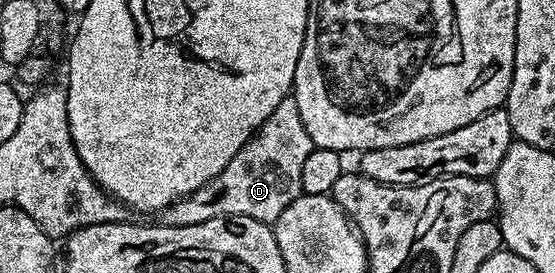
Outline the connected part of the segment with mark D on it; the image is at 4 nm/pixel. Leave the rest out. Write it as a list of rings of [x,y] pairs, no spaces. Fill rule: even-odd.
[[[288,97],[269,113],[269,117],[252,135],[250,141],[239,150],[237,157],[217,173],[201,189],[172,203],[161,212],[161,219],[168,227],[197,225],[213,217],[253,217],[262,223],[273,225],[293,205],[298,195],[303,194],[301,169],[313,150],[309,133],[301,125],[301,112],[294,97]]]

